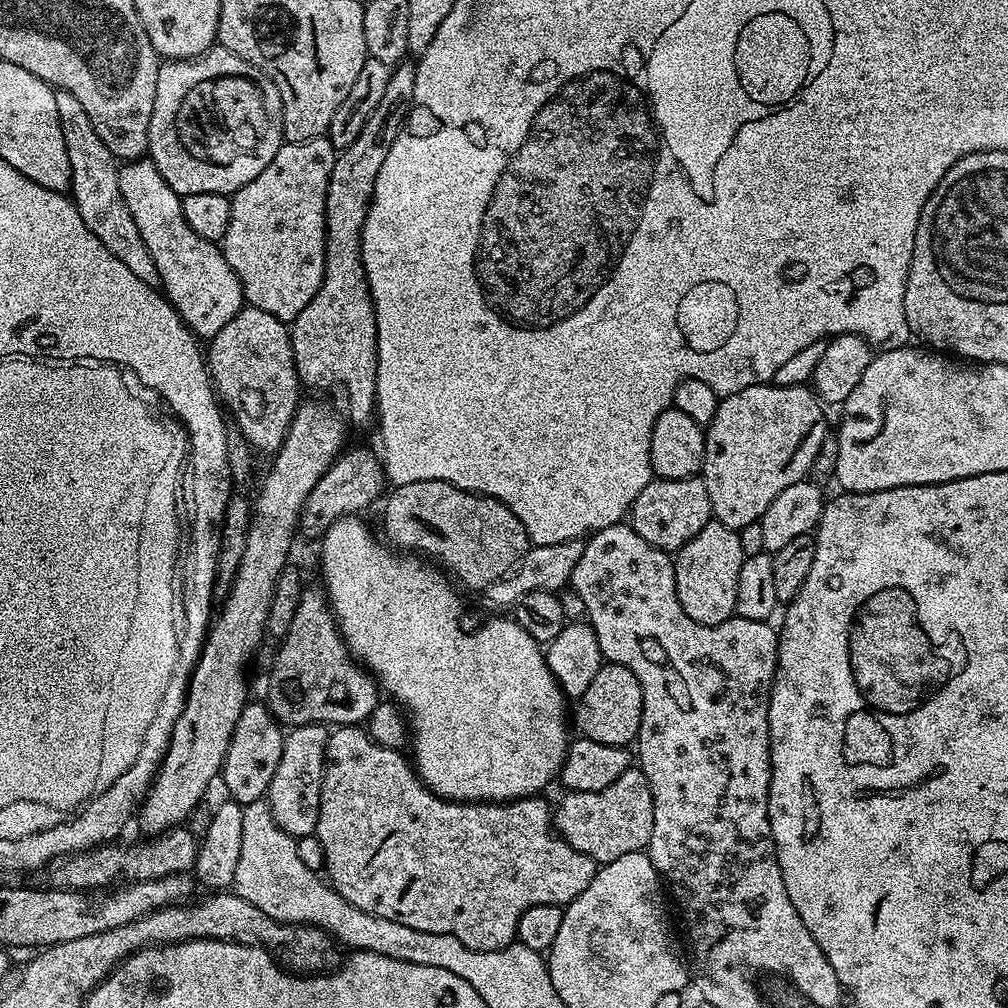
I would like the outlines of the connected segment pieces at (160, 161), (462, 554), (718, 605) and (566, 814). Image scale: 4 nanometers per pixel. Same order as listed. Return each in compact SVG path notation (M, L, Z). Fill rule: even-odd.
M213 46L193 60L161 63L147 155L158 174L182 198L190 194L231 197L270 166L270 158L283 143L284 115L278 86L238 54Z
M445 480L395 485L387 493L383 504L384 532L393 540L391 543L405 553L423 554L431 558L457 585L465 584L468 588L488 589L494 582L503 580L513 571L530 547L526 526L522 526L514 510L510 510L494 498L467 492Z
M715 518L708 521L690 542L682 545L674 554L676 566L676 593L682 610L694 622L714 626L726 622L736 611L738 598L738 574L742 570L744 551L740 533L735 528L719 524Z
M633 766L618 782L610 782L606 790L564 794L560 805L554 808L554 828L574 850L586 854L600 866L622 858L622 854L645 851L654 830L654 798L646 774Z

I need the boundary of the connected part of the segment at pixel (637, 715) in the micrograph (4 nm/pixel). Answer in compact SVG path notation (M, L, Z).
M605 662L594 674L594 682L586 694L578 697L576 724L585 740L602 742L606 746L628 746L633 743L642 722L642 686L626 666Z

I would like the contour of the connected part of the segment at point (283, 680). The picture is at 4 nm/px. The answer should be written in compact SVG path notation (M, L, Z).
M317 586L317 588L305 587L301 594L301 602L298 606L297 613L294 614L294 620L289 626L289 630L286 636L279 641L280 649L276 652L276 661L272 664L272 677L268 680L268 697L266 697L266 703L268 709L271 710L273 716L281 725L291 726L292 728L306 727L307 724L321 724L325 726L360 726L365 723L376 709L378 703L378 684L374 679L371 672L365 670L358 663L355 656L352 655L348 645L344 643L344 638L340 634L340 627L336 624L336 617L332 615L332 610L328 602L328 598L323 587Z

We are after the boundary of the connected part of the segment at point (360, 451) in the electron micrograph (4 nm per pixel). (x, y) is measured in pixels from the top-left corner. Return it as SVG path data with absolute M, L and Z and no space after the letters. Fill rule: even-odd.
M350 448L336 457L336 461L328 467L326 474L318 478L318 486L310 490L300 518L299 531L303 535L305 532L308 536L316 536L315 538L323 537L325 530L335 520L363 513L363 508L370 507L376 499L379 501L385 495L386 475L381 457L377 453L375 456L368 448Z

